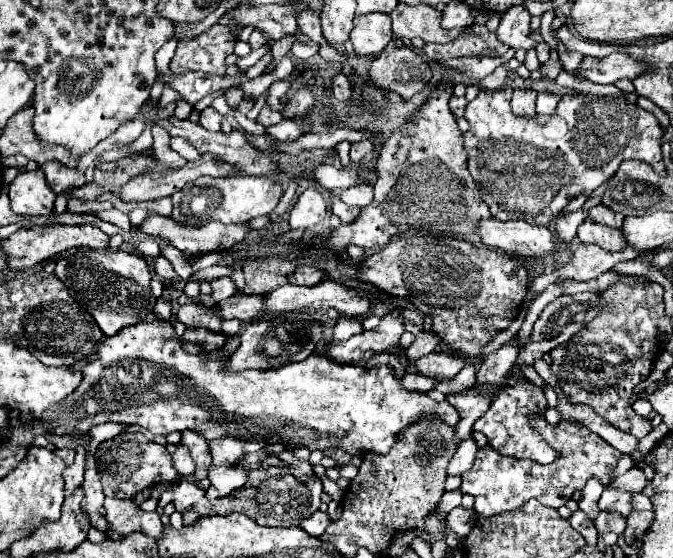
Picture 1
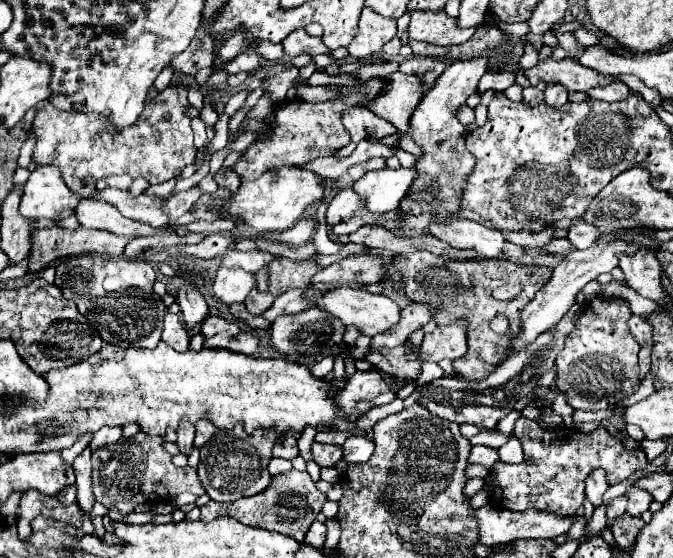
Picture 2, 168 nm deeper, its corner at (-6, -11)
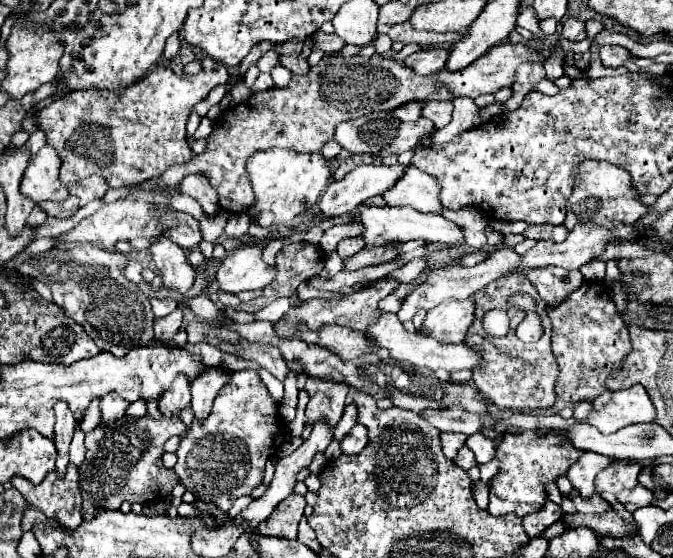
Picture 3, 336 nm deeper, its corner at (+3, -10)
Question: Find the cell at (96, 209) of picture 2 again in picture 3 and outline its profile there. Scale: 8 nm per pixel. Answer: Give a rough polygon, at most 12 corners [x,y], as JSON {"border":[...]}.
{"border":[[79,198],[41,202],[49,216],[71,218],[79,210]]}

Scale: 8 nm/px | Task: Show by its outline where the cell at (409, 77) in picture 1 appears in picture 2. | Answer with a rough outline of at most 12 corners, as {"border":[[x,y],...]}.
{"border":[[412,57],[400,63],[402,73],[434,83],[446,63],[432,57]]}

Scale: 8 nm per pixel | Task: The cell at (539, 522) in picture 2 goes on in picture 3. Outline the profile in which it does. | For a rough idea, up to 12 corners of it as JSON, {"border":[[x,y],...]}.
{"border":[[617,512],[563,514],[567,526],[587,526],[599,538],[629,534]]}

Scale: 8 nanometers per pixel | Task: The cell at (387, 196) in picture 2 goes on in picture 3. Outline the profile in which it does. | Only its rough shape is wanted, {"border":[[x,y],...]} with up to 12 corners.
{"border":[[415,166],[381,196],[389,206],[439,214],[437,180]]}

